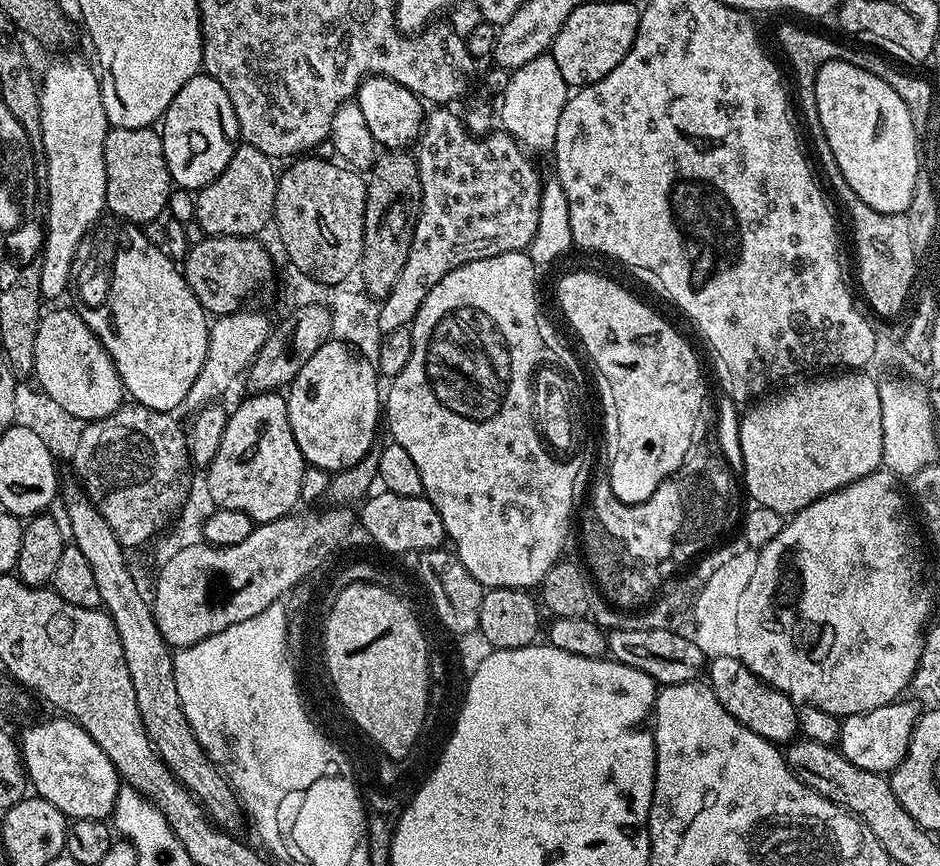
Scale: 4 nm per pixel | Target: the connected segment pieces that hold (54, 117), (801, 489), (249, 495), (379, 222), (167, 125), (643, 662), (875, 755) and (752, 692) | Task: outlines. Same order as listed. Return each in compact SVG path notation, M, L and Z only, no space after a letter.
M68 56L65 60L56 60L44 72L44 80L39 85L40 104L41 104L41 138L38 141L39 147L44 147L44 162L42 164L48 167L48 186L46 182L46 199L48 201L48 217L46 231L44 233L44 243L42 249L42 278L41 278L41 294L44 298L50 296L60 296L64 291L69 291L70 281L72 280L72 264L76 260L76 252L80 248L81 242L93 231L92 227L96 224L96 219L100 215L105 215L106 209L106 158L104 157L104 143L106 142L106 134L109 130L108 119L106 118L106 110L102 106L102 94L100 93L100 78L97 69L91 63L87 64L84 60L79 60L76 56Z
M844 370L839 374L821 375L824 376L821 380L804 378L784 386L789 388L776 390L781 392L773 391L765 395L747 409L748 413L745 411L741 415L740 445L744 459L742 484L747 495L749 492L759 507L781 514L795 514L818 498L869 476L883 465L879 383L877 377L868 374L864 370Z
M279 391L248 394L236 409L233 407L229 411L226 434L222 434L222 446L218 446L214 462L206 469L208 496L216 508L238 510L256 524L265 524L289 515L295 509L292 507L301 503L300 491L305 467L302 450L298 450L298 442L294 442L294 434L290 430L287 399Z
M403 149L379 153L366 180L366 210L363 212L363 248L360 268L364 286L375 300L388 296L406 266L417 216L421 206L421 178L415 157Z
M207 74L190 78L190 82L178 90L174 102L170 102L164 111L163 124L166 166L177 188L199 190L214 182L214 178L226 170L226 162L230 162L240 140L234 106L230 98L226 98L226 90L222 90L222 86Z
M618 630L607 633L611 659L620 664L634 666L642 674L650 674L657 685L690 684L705 671L706 654L696 645L691 635L683 636L680 630Z
M901 698L895 704L878 706L878 710L870 710L867 714L843 717L838 741L840 753L854 762L854 766L862 766L862 770L891 773L902 762L910 746L912 731L916 729L916 722L922 715L921 709L918 710L915 706L917 707L911 699Z
M713 656L706 668L707 683L714 690L718 702L742 726L754 730L762 738L777 746L787 745L797 739L800 730L800 714L797 705L786 694L765 684L738 658Z

